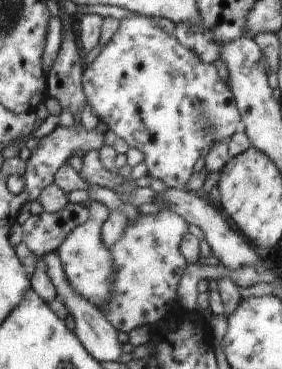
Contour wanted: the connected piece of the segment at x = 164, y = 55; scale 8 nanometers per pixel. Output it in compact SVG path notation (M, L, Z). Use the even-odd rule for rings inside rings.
M127 17L120 21L119 28L115 31L108 44L102 47L98 57L91 64L85 66L82 75L82 86L87 98L87 104L91 105L92 114L96 115L99 121L105 122L108 129L113 131L117 138L121 137L130 148L139 149L139 151L143 152L144 162L148 167L147 171L150 177L161 179L168 188L176 190L178 189L177 187L183 187L183 185L189 181L193 173L193 165L197 163L197 159L199 159L201 155L206 155L213 145L221 142L227 143L242 123L241 116L239 115L235 100L233 99L233 94L230 92L227 83L221 81L219 78L219 73L217 73L215 65L203 63L194 51L185 49L185 47L177 41L174 34L168 34L159 29L159 27L151 21L150 17Z

